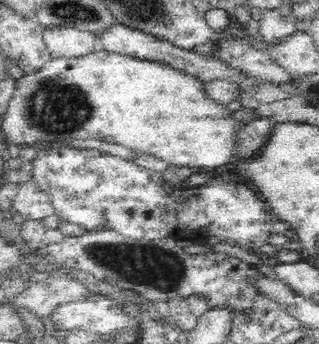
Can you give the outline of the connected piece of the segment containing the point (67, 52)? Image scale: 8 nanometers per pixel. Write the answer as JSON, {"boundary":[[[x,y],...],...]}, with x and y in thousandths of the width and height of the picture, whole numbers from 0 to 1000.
{"boundary":[[[235,78],[138,81],[132,108],[163,169],[254,169],[313,131],[288,93]]]}

